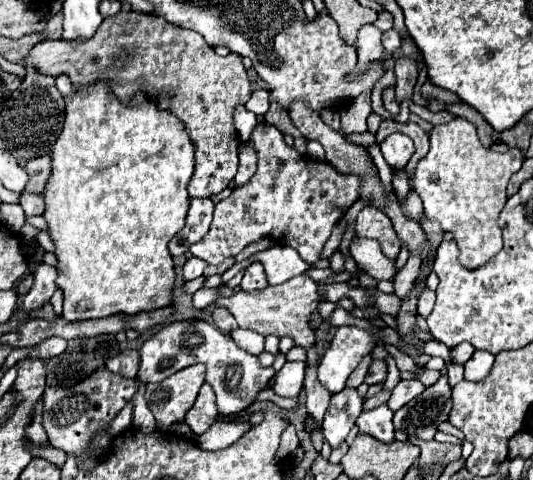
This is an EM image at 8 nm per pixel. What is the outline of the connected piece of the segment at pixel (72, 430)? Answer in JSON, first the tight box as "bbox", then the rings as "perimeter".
{"bbox":[44,368,138,454],"perimeter":[[[100,368],[98,372],[94,372],[94,376],[88,376],[72,388],[46,388],[44,430],[48,434],[50,444],[62,448],[64,452],[80,454],[88,446],[90,436],[102,430],[134,398],[138,386],[138,380],[128,380],[124,376],[108,372],[106,368]]]}

